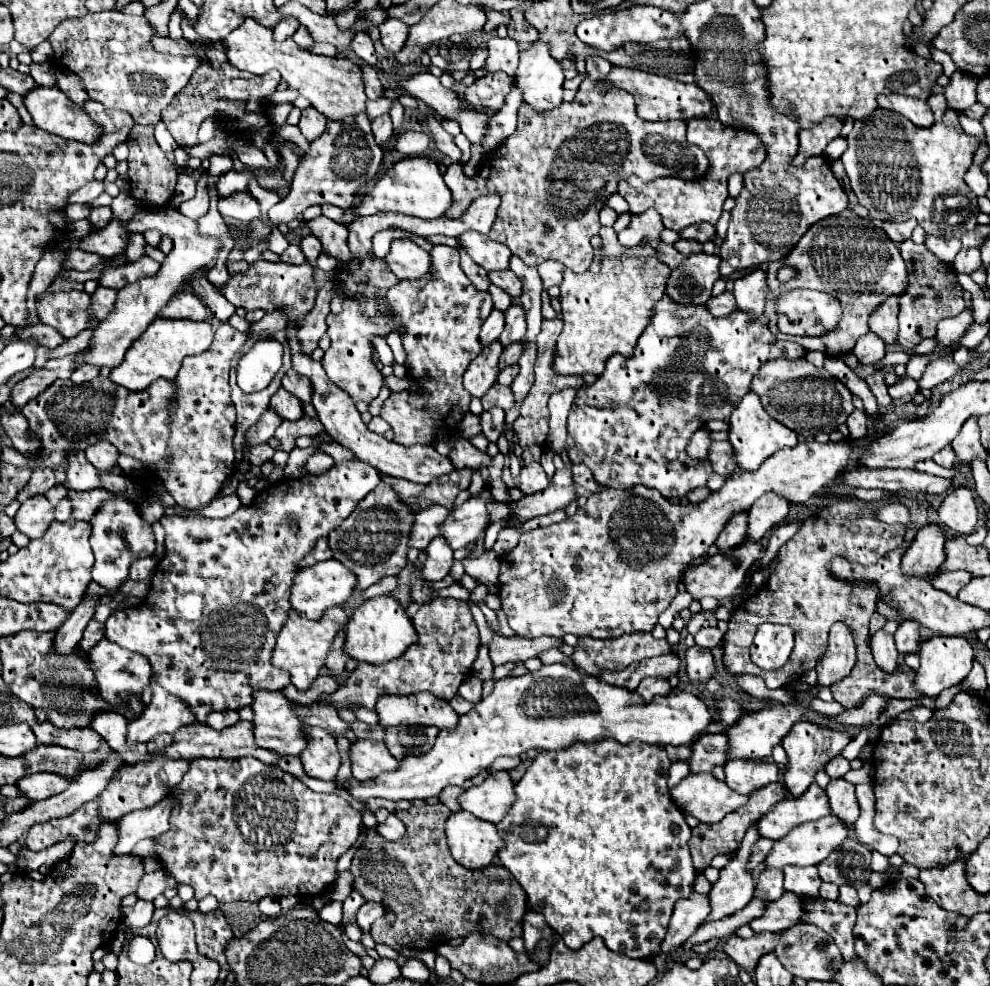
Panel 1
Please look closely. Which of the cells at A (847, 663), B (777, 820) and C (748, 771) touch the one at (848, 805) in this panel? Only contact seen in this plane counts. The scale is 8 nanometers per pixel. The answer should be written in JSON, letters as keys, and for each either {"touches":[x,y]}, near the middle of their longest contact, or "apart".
{"A":"apart","B":{"touches":[828,801]},"C":"apart"}

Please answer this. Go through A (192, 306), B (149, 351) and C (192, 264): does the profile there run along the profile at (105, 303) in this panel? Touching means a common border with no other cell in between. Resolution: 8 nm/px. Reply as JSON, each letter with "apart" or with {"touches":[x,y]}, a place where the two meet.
{"A":"apart","B":"apart","C":{"touches":[112,306]}}

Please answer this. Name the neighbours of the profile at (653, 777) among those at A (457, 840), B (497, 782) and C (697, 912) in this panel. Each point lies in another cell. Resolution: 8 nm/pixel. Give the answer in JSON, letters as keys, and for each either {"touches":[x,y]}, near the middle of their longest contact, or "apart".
{"A":{"touches":[501,838]},"B":{"touches":[511,804]},"C":{"touches":[669,919]}}

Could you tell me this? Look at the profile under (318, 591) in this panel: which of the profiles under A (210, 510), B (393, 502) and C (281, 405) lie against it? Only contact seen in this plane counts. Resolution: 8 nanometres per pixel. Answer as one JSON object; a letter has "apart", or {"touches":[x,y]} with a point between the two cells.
{"A":"apart","B":{"touches":[349,570]},"C":"apart"}

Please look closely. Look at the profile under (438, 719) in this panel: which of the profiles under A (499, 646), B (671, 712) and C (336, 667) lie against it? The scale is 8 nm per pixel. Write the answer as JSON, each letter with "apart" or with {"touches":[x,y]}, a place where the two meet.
{"A":"apart","B":{"touches":[452,726]},"C":"apart"}

